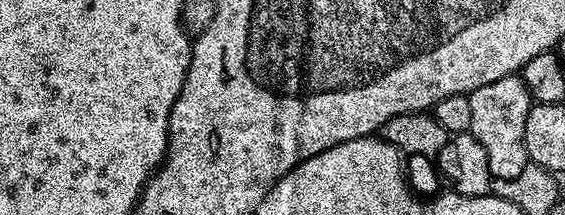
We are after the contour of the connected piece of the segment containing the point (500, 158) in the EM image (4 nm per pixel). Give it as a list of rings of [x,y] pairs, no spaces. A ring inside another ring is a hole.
[[[509,74],[503,80],[483,84],[469,95],[469,99],[471,100],[471,128],[468,133],[473,134],[475,140],[479,140],[479,144],[483,144],[483,149],[487,152],[487,165],[491,167],[493,177],[511,180],[512,177],[523,172],[524,166],[530,163],[525,147],[525,129],[529,110],[535,103],[529,94],[527,84],[517,74]]]

